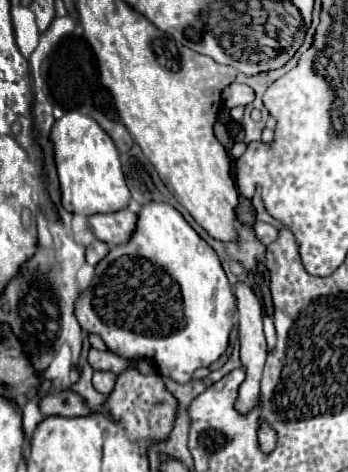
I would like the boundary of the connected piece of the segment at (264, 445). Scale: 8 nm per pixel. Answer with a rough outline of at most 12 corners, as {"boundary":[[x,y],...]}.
{"boundary":[[265,421],[259,429],[259,445],[265,453],[275,447],[275,431]]}

